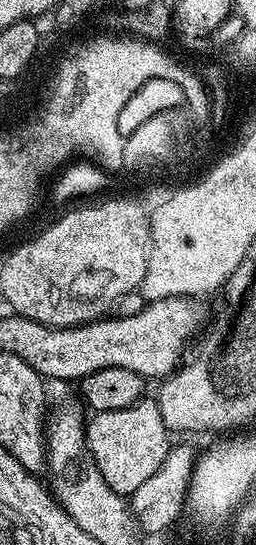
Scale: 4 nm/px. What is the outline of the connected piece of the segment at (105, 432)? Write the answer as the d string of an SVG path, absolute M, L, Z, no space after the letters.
M154 399L138 400L125 410L109 410L97 412L85 424L87 433L87 449L91 451L93 462L105 478L105 482L119 496L130 498L148 478L153 478L165 462L169 451L167 436L169 429L161 418L161 410Z

